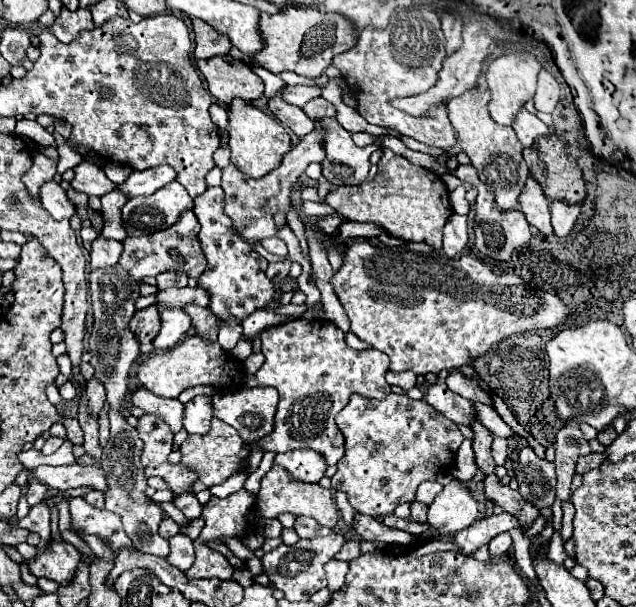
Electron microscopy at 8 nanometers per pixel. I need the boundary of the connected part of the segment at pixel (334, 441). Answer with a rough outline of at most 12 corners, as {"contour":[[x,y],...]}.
{"contour":[[329,320],[263,330],[245,386],[281,396],[263,452],[345,454],[335,414],[387,396],[387,354]]}

